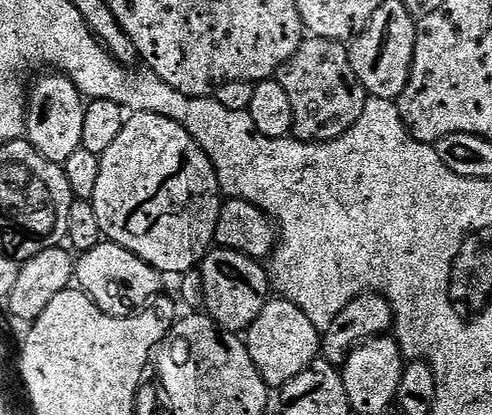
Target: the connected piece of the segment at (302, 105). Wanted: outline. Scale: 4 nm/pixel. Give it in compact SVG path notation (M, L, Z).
M305 38L294 57L280 68L278 82L289 94L294 109L292 135L302 143L328 143L331 139L342 137L358 121L358 117L362 117L362 109L370 98L350 65L348 47L338 39Z

